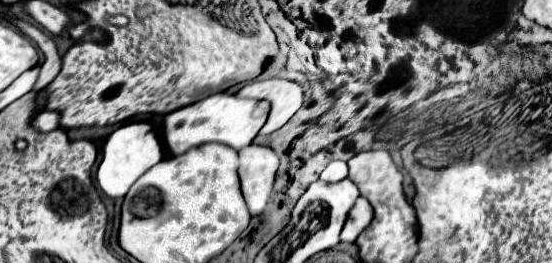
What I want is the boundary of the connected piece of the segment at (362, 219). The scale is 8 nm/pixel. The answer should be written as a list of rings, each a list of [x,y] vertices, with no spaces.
[[[359,196],[357,204],[349,212],[349,218],[347,218],[345,226],[343,226],[341,242],[355,242],[357,236],[369,226],[371,220],[373,220],[373,208],[371,208],[371,204],[363,196]]]

